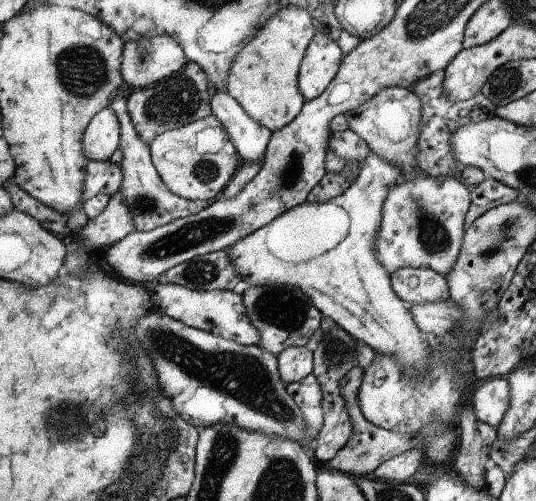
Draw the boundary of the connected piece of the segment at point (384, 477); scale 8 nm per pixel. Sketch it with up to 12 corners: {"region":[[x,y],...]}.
{"region":[[414,448],[383,463],[372,477],[409,482],[418,473],[422,451]]}

